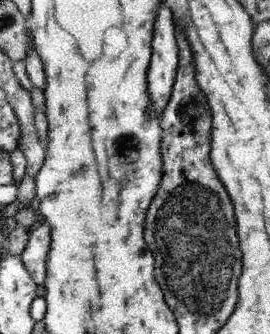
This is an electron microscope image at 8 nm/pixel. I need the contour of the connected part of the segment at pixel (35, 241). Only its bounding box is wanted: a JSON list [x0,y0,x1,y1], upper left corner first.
[21,222,50,288]

